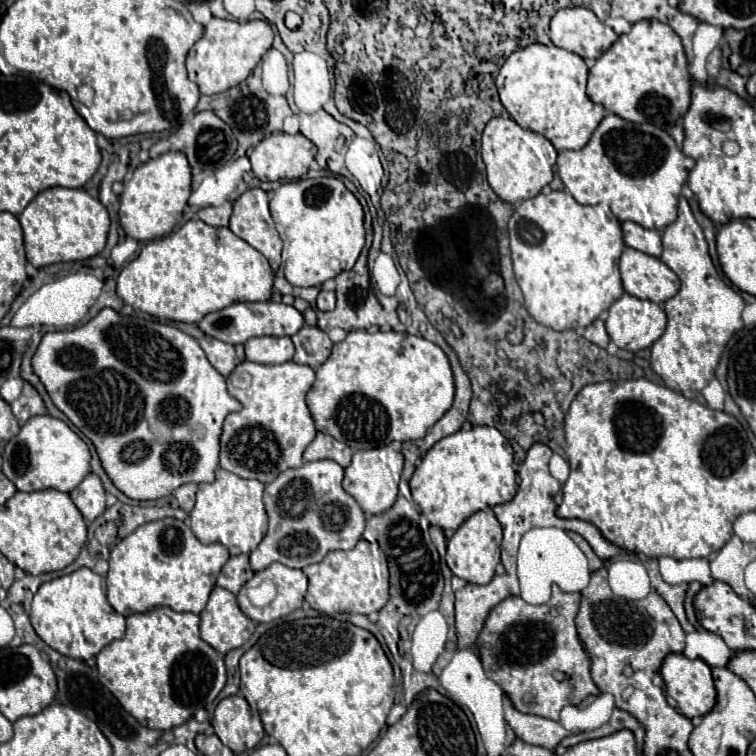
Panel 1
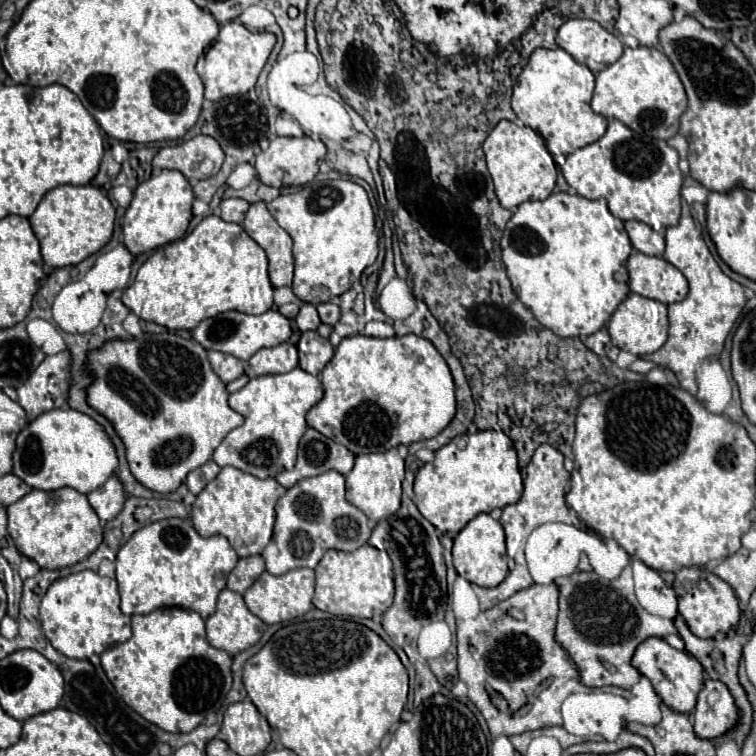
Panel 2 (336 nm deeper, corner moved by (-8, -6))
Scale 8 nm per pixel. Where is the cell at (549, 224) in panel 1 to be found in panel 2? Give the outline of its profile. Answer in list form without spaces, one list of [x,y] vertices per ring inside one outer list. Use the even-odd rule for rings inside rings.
[[[564,191],[552,193],[544,201],[526,201],[516,207],[502,235],[502,259],[516,297],[534,313],[534,317],[560,337],[592,335],[610,319],[616,307],[630,293],[626,259],[632,243],[624,231],[624,223],[614,217],[606,201],[590,201]]]

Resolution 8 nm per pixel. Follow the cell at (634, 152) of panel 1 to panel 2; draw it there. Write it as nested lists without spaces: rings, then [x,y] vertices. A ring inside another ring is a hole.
[[[616,119],[608,123],[608,131],[598,141],[566,157],[562,175],[578,195],[586,199],[606,199],[612,215],[622,221],[636,219],[662,231],[680,219],[682,173],[678,169],[678,151],[662,139],[634,133]]]

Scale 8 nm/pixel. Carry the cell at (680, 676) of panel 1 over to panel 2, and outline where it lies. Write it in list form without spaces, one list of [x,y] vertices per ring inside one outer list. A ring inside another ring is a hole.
[[[648,637],[646,641],[642,641],[632,657],[632,665],[650,679],[652,687],[656,689],[658,697],[662,699],[664,705],[668,705],[670,709],[678,711],[678,713],[690,713],[692,707],[696,707],[696,695],[700,691],[700,687],[704,685],[704,669],[700,667],[700,663],[688,655],[686,651],[678,651],[674,647],[670,647],[664,639],[660,637]]]

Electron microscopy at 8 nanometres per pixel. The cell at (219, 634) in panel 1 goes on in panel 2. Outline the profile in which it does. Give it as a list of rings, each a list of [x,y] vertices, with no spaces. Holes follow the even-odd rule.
[[[222,589],[216,611],[206,619],[208,643],[230,655],[256,645],[264,633],[264,623],[252,615],[240,593]]]

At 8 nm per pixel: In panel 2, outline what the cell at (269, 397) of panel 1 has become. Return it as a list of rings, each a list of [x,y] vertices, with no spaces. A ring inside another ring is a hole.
[[[296,367],[284,375],[254,377],[240,391],[232,393],[228,405],[244,417],[244,425],[232,429],[214,451],[220,467],[232,465],[258,479],[276,477],[280,471],[292,469],[296,463],[298,441],[306,431],[306,413],[324,397],[318,377]]]

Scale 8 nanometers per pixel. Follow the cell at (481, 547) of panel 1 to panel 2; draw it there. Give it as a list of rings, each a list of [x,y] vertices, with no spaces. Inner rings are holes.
[[[480,513],[472,521],[466,523],[466,527],[454,539],[452,555],[454,555],[454,567],[456,567],[458,575],[480,587],[496,587],[504,581],[504,577],[508,573],[504,529],[502,529],[500,521],[492,519],[488,513]]]

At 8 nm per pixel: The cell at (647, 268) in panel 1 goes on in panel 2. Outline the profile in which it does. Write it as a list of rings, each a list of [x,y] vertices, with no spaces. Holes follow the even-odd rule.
[[[634,251],[628,257],[628,275],[630,275],[630,291],[648,299],[656,299],[660,303],[676,303],[682,301],[688,293],[686,277],[666,259],[650,257]]]

